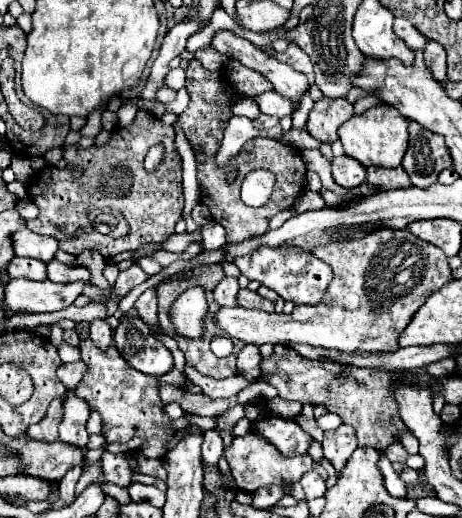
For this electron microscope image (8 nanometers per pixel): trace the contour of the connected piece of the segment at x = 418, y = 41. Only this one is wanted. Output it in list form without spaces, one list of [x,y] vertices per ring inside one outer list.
[[[395,18],[395,34],[415,52],[415,50],[423,50],[425,48],[425,42],[427,42],[427,38],[413,26],[413,24],[409,24],[407,20],[403,20],[403,18]]]

